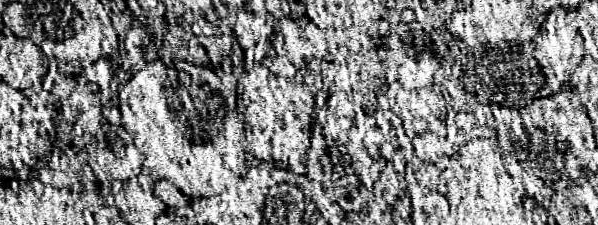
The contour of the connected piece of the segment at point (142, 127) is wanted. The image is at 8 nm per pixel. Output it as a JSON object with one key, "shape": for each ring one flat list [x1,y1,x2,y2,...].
{"shape":[[172,58,148,62,118,90,118,110,122,128,134,136,136,146,146,158,142,172,156,182,164,180,176,186,188,198,220,194,234,176,236,166,244,164,244,130,236,116,236,92,226,88,220,76,210,68,184,62,182,70,180,62]]}

